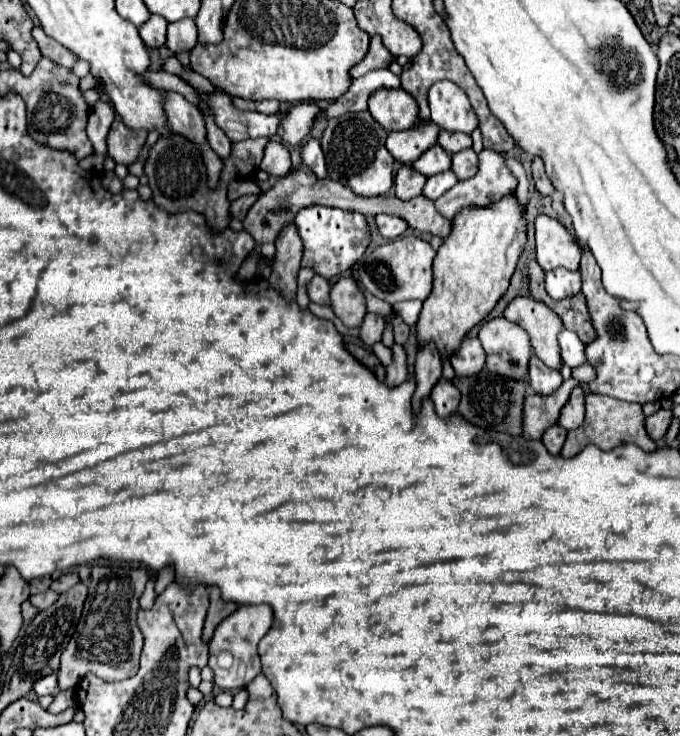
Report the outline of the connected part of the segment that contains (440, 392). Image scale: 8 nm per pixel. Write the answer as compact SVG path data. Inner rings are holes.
M438 380L438 384L432 388L430 398L440 418L448 418L458 410L458 388L452 382Z

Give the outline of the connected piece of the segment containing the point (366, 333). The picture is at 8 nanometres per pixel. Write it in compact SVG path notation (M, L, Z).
M366 314L364 324L360 326L360 340L366 348L370 348L372 344L380 342L384 332L384 318L378 314Z

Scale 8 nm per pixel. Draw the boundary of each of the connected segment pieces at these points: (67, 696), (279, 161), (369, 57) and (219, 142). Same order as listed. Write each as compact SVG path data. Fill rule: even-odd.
M73 689L60 691L51 705L48 707L48 711L53 714L58 714L69 707L73 707L76 704L76 693ZM75 695L75 699L74 699Z
M268 142L264 160L260 164L260 170L270 174L272 178L282 178L290 172L290 152L282 142Z
M374 36L374 38L370 40L370 50L368 50L368 54L364 56L364 60L362 60L360 64L356 64L356 66L350 70L350 74L352 74L352 78L360 78L360 76L364 76L364 74L370 72L370 70L388 68L392 60L394 60L394 56L384 48L382 40L378 40L378 36Z
M206 116L206 128L208 128L208 142L212 146L212 150L224 160L226 156L230 156L232 152L232 142L230 138L214 124L214 120L210 120L210 116Z

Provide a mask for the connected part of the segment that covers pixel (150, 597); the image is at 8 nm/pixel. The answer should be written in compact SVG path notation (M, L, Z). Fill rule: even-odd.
M150 578L148 580L148 584L146 584L146 590L144 590L144 594L142 594L142 598L140 598L140 608L152 608L152 604L154 604L154 600L156 600L156 592L154 592L154 582L156 582L156 578Z

